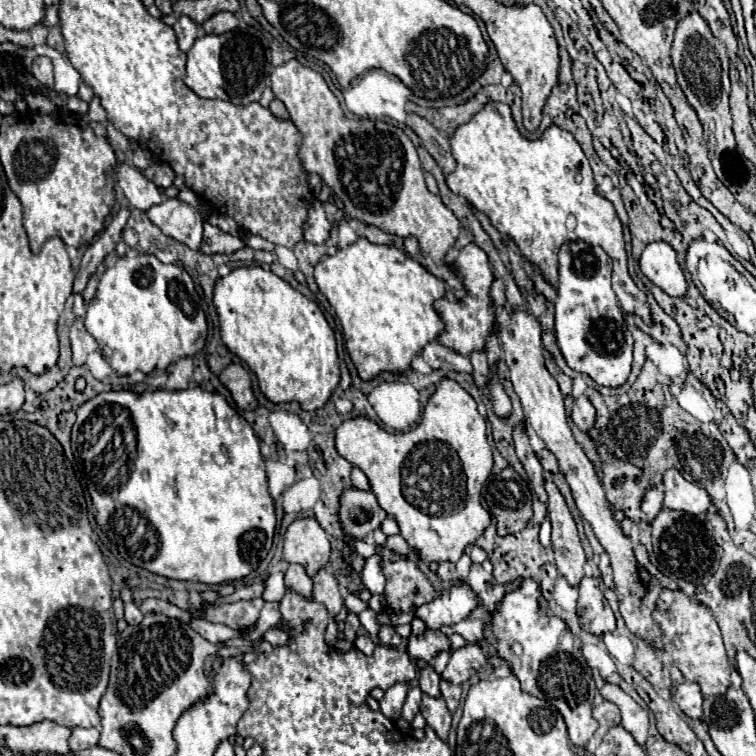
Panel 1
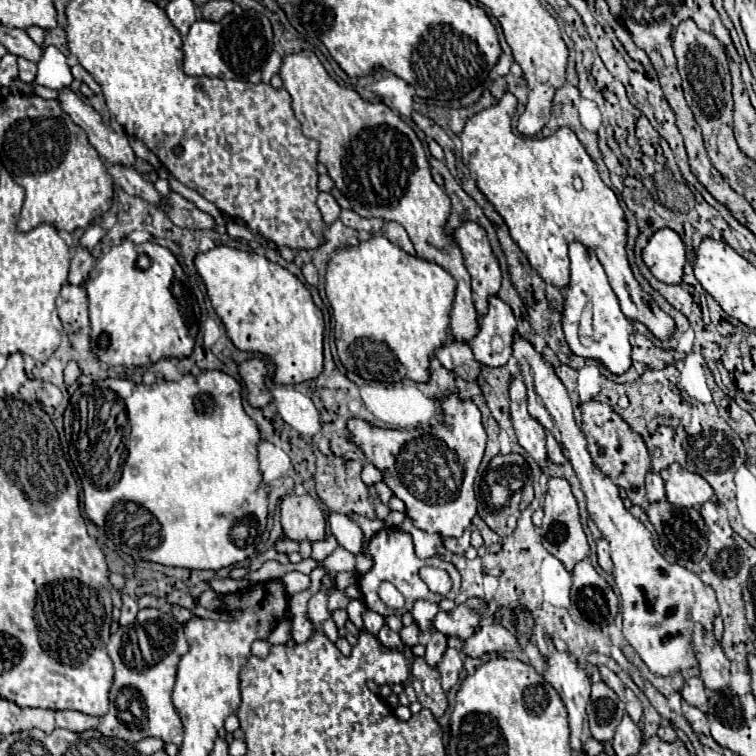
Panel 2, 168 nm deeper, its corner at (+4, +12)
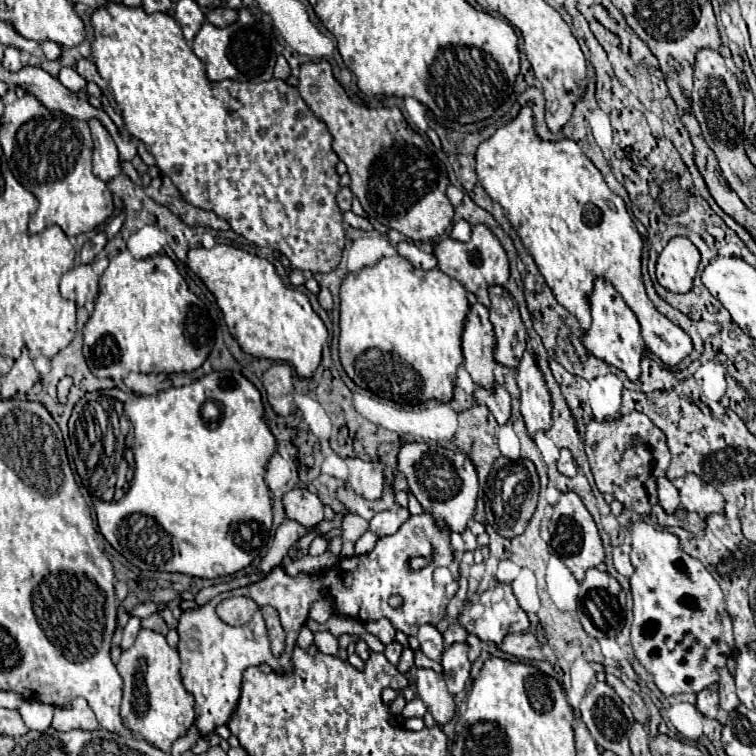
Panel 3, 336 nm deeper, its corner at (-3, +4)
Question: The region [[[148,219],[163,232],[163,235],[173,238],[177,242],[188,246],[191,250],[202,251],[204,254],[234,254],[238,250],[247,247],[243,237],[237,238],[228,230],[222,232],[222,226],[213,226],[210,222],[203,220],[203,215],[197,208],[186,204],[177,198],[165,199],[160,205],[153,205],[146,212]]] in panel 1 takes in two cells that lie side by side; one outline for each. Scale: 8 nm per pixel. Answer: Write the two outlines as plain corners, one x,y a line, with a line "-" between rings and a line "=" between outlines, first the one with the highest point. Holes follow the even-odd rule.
177,198
165,199
160,205
153,205
146,212
148,219
163,232
163,235
201,251
204,244
203,215
197,208
=
204,222
204,244
201,245
201,251
204,254
234,254
238,250
247,247
243,237
237,238
228,230
222,232
222,226
213,226
210,222

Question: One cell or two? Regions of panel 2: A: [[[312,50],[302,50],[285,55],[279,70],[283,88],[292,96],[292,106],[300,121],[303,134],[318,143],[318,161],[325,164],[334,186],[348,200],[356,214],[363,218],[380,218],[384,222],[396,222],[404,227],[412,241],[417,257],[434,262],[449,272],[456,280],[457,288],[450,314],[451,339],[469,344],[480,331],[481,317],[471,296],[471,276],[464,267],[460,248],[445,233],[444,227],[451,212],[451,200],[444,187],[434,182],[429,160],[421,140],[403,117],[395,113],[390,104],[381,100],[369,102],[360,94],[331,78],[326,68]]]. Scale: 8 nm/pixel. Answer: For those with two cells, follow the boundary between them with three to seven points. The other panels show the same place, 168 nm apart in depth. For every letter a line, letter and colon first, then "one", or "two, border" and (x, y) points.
A: one

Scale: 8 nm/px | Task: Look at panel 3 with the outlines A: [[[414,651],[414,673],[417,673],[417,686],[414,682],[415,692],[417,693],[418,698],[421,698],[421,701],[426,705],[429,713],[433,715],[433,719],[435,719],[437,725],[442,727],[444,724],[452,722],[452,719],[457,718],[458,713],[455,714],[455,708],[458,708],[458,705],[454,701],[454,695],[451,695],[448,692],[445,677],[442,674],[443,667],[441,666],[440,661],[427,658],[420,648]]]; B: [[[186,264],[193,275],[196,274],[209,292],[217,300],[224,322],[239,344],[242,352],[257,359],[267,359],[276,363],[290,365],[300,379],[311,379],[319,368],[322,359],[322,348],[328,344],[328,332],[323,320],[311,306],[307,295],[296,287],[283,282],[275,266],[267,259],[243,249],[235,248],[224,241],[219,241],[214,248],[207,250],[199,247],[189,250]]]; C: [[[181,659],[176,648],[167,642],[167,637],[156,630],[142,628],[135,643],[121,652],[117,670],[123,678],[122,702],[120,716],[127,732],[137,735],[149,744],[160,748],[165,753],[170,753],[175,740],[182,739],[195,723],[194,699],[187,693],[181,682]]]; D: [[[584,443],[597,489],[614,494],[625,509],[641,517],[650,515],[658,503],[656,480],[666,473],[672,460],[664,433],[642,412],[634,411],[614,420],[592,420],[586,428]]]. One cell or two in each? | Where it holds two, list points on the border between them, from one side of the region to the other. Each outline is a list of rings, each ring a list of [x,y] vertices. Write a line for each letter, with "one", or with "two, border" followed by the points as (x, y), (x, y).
A: two, border (415, 669), (428, 667), (441, 673)
B: one
C: one
D: one

